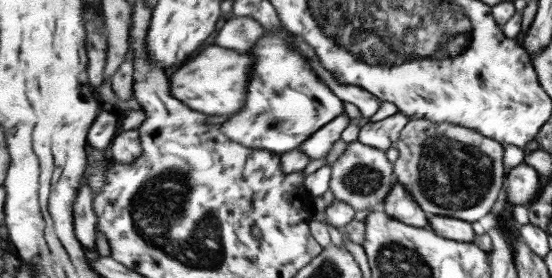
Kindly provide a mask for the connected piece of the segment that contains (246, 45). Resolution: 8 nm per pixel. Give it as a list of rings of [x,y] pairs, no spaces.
[[[229,16],[215,36],[217,45],[240,53],[250,52],[265,34],[265,27],[253,17]]]

